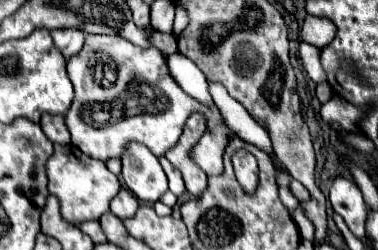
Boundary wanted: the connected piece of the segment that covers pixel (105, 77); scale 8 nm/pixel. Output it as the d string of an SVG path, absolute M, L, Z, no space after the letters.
M87 34L83 50L69 58L67 72L75 86L75 98L65 114L65 124L71 132L71 142L83 154L107 162L109 158L119 158L127 142L137 140L155 156L163 156L179 140L189 114L199 110L207 120L207 130L193 148L191 158L207 176L223 172L223 150L235 134L227 130L217 108L199 104L177 86L167 70L165 56L157 48L139 48L121 36Z

